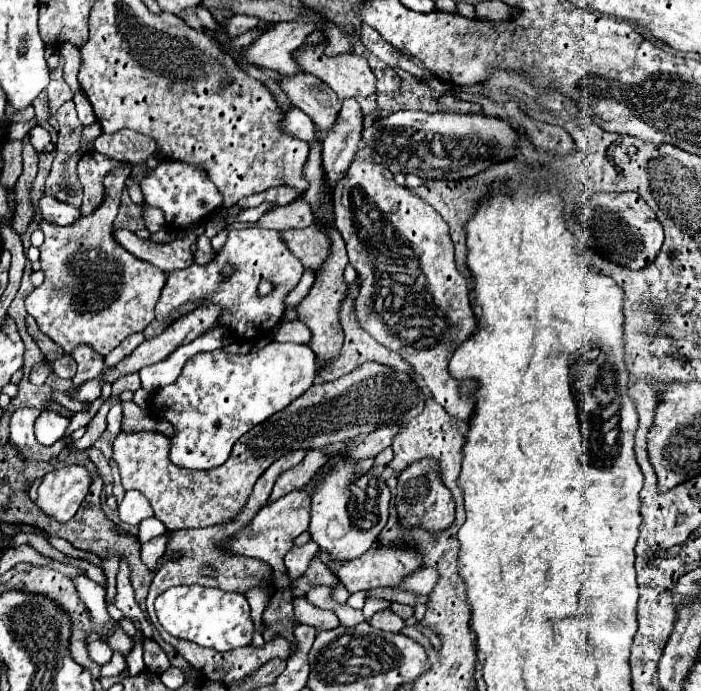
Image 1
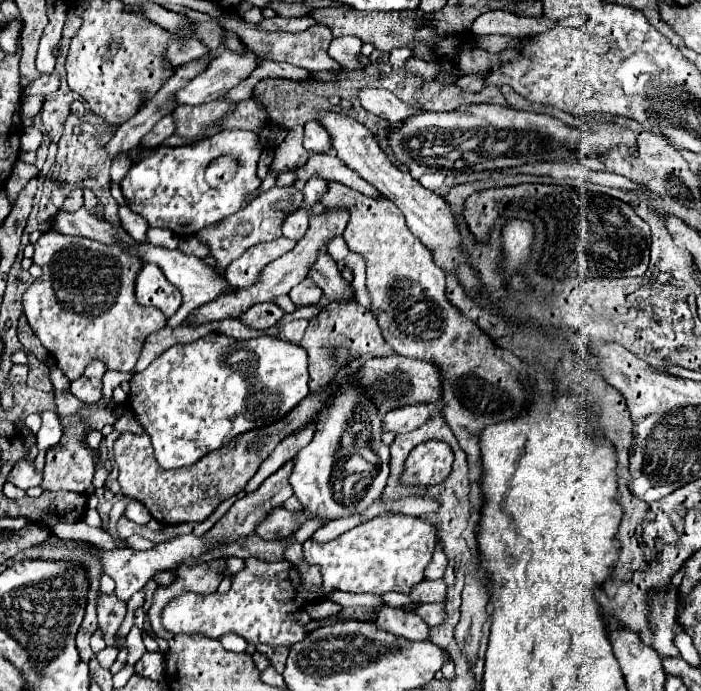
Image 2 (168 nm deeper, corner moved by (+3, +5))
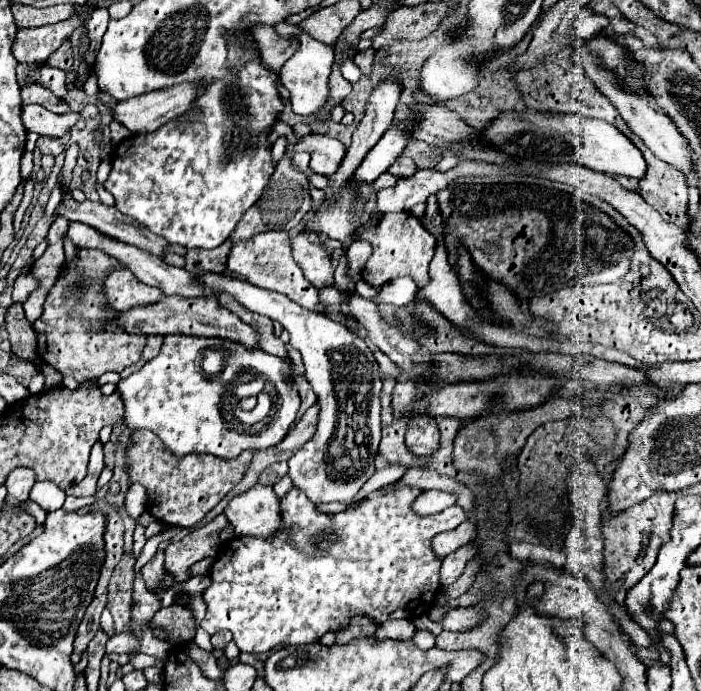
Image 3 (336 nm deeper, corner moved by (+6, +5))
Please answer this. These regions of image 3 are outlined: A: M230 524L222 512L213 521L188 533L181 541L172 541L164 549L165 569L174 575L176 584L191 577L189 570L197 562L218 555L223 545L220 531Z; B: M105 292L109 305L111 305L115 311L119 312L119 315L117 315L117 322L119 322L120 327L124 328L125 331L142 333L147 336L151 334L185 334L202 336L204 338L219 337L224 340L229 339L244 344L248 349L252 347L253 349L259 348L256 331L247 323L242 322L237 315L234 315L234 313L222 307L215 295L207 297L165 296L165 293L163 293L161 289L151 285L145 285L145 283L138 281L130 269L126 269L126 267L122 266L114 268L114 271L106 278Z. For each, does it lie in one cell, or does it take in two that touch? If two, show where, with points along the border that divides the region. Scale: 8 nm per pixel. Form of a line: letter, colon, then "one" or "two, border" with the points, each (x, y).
A: one
B: two, border (165, 297), (144, 306), (137, 306), (119, 312)

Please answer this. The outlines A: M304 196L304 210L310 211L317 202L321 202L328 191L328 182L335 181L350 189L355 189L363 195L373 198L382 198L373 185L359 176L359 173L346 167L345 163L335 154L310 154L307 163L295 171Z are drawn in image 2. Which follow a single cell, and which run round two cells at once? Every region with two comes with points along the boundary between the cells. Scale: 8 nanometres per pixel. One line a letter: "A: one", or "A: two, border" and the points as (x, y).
A: two, border (328, 181), (318, 174), (314, 174), (302, 183)

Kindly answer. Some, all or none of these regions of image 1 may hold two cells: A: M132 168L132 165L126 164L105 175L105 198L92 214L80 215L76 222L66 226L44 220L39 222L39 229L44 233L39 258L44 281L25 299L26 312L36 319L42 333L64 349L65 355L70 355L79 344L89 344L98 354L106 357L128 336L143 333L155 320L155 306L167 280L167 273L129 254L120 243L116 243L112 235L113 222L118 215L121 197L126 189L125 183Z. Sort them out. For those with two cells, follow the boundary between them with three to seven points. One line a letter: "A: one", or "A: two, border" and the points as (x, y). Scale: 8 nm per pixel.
A: one

